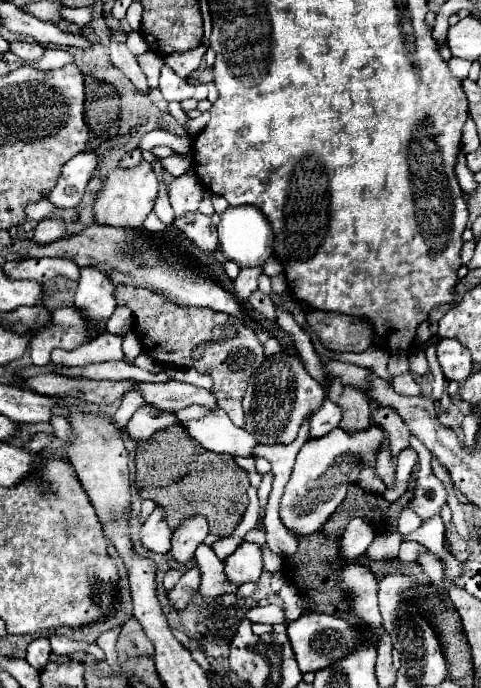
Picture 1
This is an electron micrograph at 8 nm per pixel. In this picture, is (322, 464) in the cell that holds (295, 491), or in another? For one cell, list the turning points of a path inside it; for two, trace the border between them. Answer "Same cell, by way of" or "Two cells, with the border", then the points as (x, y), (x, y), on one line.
Same cell, by way of (293, 490)

